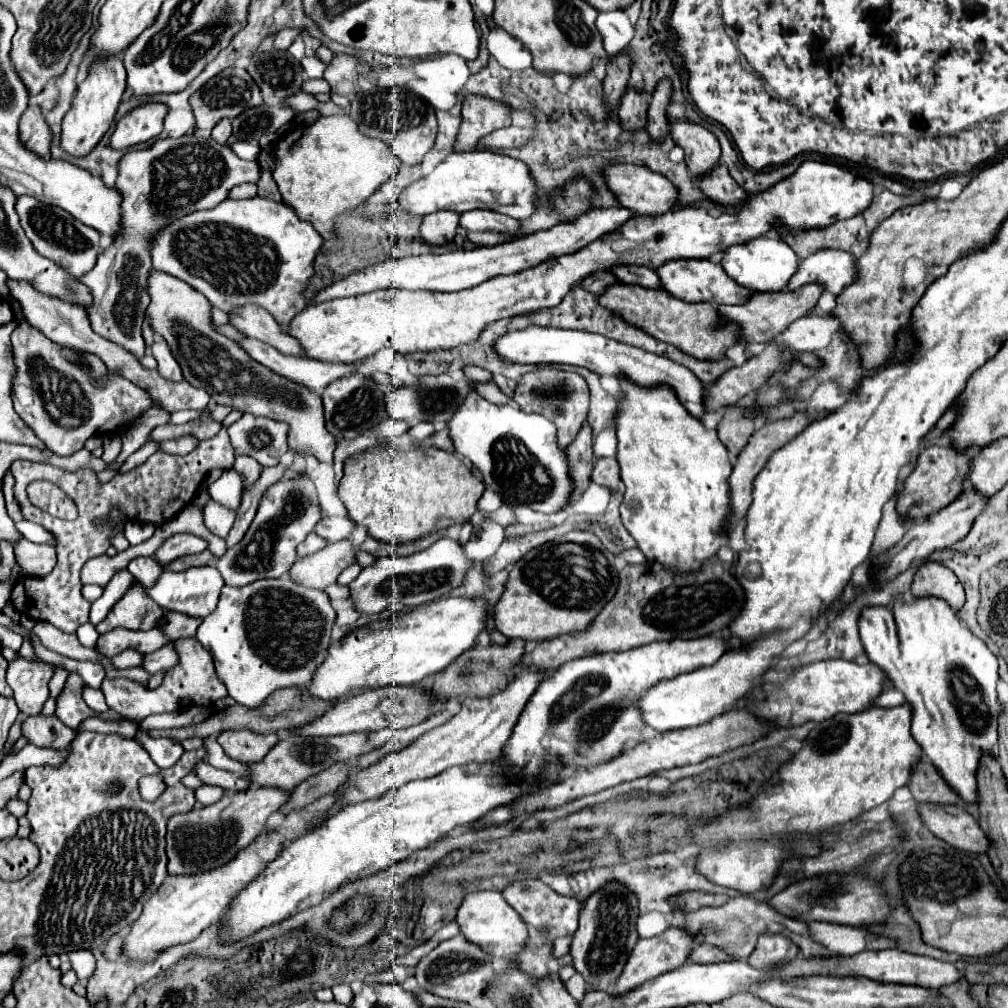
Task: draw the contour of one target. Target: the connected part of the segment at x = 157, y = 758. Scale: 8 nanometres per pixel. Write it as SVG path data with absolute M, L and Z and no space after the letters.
M141 728L137 730L134 738L136 741L140 741L140 745L144 745L144 749L152 757L152 761L156 765L160 765L161 769L172 767L180 759L180 755L184 753L184 749L182 749L182 745L178 741L154 739L154 737L149 736L147 730Z

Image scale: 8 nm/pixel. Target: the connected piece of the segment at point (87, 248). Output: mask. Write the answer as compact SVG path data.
M28 195L18 197L16 211L18 211L20 225L26 237L32 241L34 249L42 257L54 261L56 265L60 265L66 273L74 277L80 277L92 269L92 263L96 263L98 239L100 239L100 233L96 233L96 229L88 229L84 223L70 217L70 213L66 213L64 209L44 205L38 199L28 197Z

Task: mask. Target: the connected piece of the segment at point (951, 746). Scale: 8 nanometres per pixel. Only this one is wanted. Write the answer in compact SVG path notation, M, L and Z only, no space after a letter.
M896 599L892 611L888 611L886 607L868 607L862 611L858 625L868 659L884 671L892 681L894 689L898 689L904 695L906 703L912 707L912 737L922 747L924 755L932 761L932 765L938 769L938 773L944 777L944 781L948 781L948 785L962 797L962 801L974 803L976 771L980 765L980 757L984 753L992 755L998 743L998 717L1002 713L1002 705L996 695L996 685L1000 679L996 655L992 655L984 641L972 635L958 621L956 613L948 609L948 603L940 599L920 599L908 603L904 599Z

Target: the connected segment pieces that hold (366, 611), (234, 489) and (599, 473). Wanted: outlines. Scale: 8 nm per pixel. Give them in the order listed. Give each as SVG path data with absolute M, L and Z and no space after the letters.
M440 537L428 549L418 551L410 557L378 557L374 565L364 567L360 575L348 585L352 607L360 615L374 615L388 609L392 603L402 603L404 607L418 607L422 603L434 601L446 595L450 589L458 587L470 569L470 561L464 557L462 545L454 539Z
M228 469L218 481L206 487L206 493L210 495L210 499L222 503L224 507L238 509L242 497L242 477L234 469Z
M600 457L594 465L594 471L592 471L592 481L602 485L602 487L608 487L612 493L620 489L620 473L618 473L618 461L616 459L606 459L606 457Z

